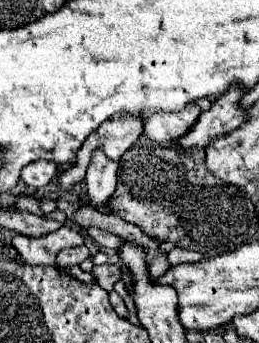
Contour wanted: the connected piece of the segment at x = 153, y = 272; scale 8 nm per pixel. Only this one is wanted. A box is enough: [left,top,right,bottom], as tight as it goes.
[148,253,170,279]

